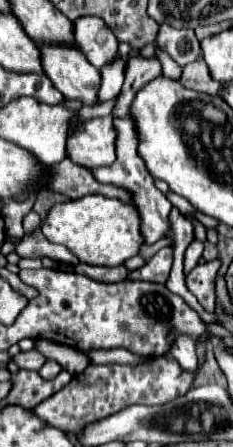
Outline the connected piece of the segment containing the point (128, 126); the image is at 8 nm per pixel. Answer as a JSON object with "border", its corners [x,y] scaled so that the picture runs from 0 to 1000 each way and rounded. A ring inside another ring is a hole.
{"border":[[[502,264],[485,273],[494,273],[494,286],[511,295],[511,304],[502,304],[502,358],[476,371],[459,371],[459,376],[408,376],[391,385],[408,389],[408,398],[425,407],[459,407],[459,412],[511,416],[511,421],[528,421],[528,425],[545,425],[562,434],[579,461],[605,474],[605,515],[614,515],[622,541],[631,546],[665,546],[674,537],[700,532],[700,523],[717,523],[717,488],[725,488],[725,474],[734,474],[734,452],[708,443],[700,430],[682,430],[665,421],[665,403],[648,398],[648,389],[631,385],[605,349],[588,345],[597,309],[588,309],[571,268],[562,264]]]}

